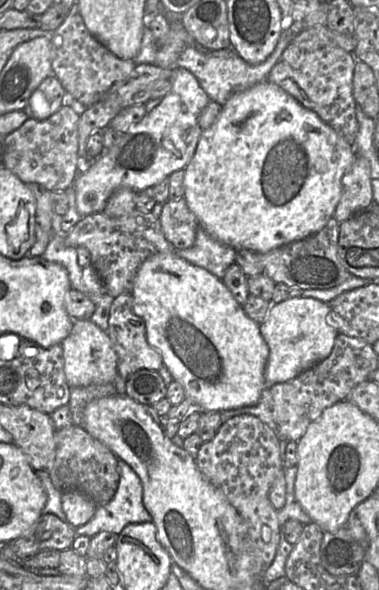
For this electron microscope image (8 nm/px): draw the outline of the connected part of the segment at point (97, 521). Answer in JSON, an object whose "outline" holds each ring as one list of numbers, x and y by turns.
{"outline":[[118,459,120,481,112,500,98,506,92,519,76,528,77,536,94,537,102,531,119,535,131,523,152,522,143,504,143,486,136,472]]}

